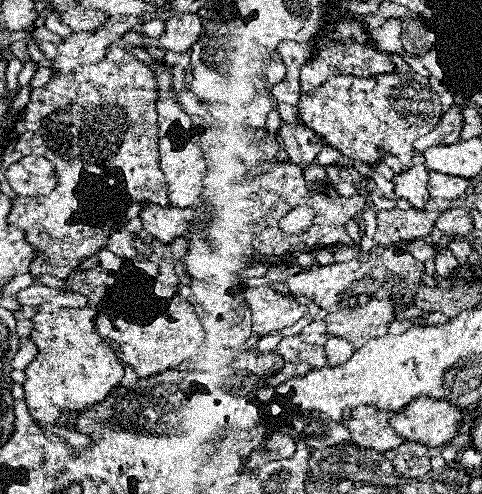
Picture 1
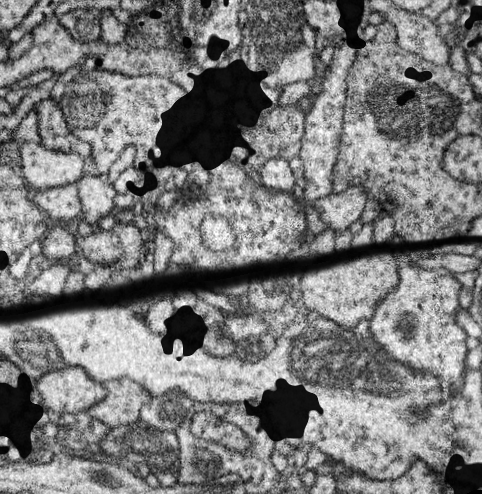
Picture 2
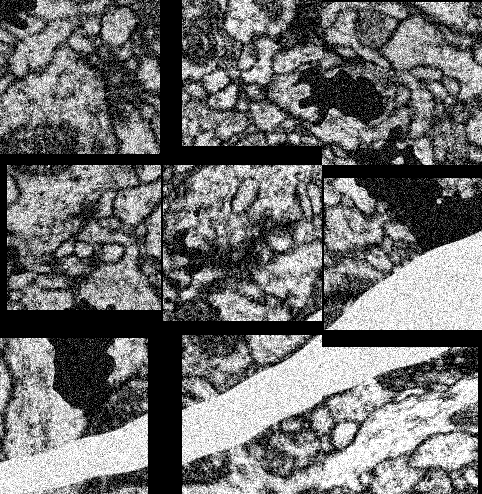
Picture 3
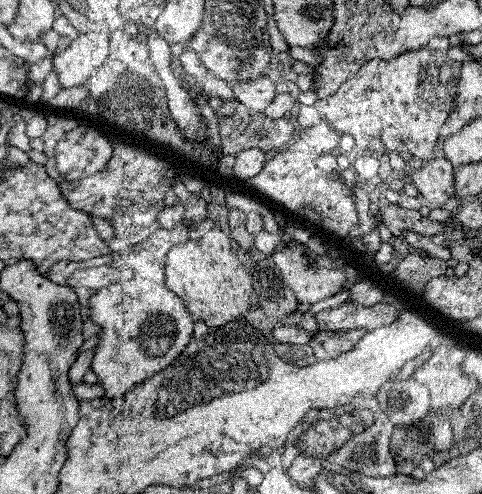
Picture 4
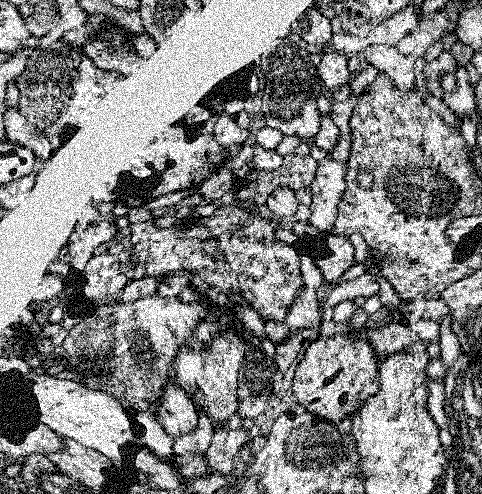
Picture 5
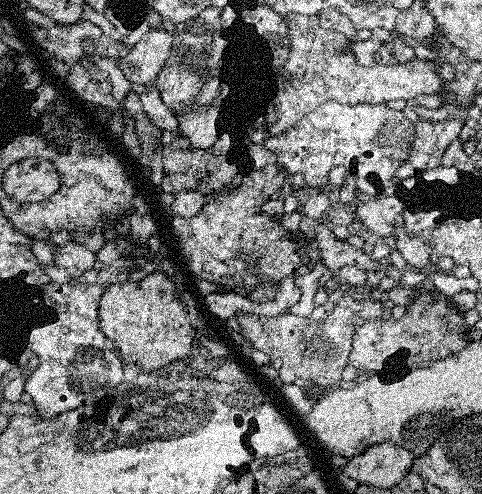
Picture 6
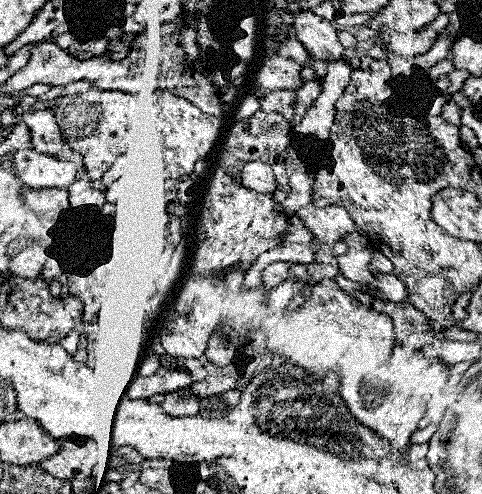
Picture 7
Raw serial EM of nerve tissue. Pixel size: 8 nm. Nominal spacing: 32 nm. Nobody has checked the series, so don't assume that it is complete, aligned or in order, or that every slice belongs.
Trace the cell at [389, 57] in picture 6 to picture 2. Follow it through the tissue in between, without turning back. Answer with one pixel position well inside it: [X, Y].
[84, 25]

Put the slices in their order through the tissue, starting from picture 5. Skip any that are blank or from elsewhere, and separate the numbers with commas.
5, 3, 1, 2, 7, 4, 6

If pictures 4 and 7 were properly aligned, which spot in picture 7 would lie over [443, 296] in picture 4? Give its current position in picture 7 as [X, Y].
[69, 314]

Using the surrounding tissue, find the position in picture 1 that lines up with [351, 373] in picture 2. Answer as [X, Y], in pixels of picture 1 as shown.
[136, 418]

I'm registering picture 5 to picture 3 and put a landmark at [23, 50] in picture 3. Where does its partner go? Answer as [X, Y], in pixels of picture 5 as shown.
[418, 69]

